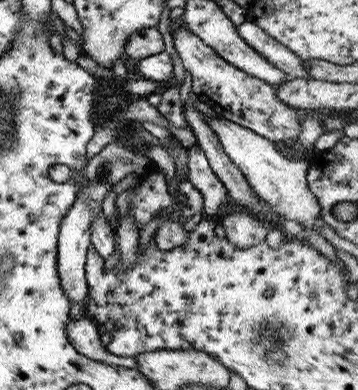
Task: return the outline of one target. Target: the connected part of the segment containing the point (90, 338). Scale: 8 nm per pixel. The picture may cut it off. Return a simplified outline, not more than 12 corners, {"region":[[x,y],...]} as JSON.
{"region":[[68,316],[64,332],[85,358],[136,369],[135,356],[114,356],[100,345],[96,322]]}

